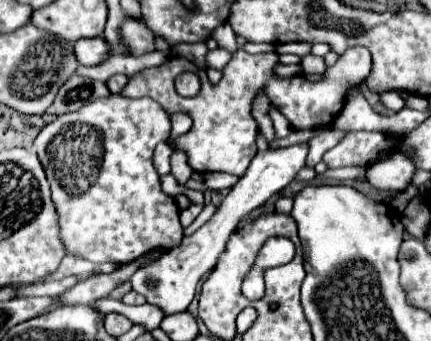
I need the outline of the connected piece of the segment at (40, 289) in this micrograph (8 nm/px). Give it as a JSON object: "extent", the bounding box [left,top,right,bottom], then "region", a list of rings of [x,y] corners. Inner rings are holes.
{"extent":[18,272,96,296],"region":[[[88,272],[88,274],[82,274],[82,276],[68,276],[60,282],[48,282],[48,284],[36,284],[36,286],[26,286],[18,292],[18,296],[58,296],[62,294],[64,290],[68,290],[72,284],[76,284],[76,280],[80,278],[86,278],[90,274],[96,274],[96,272]]]}

